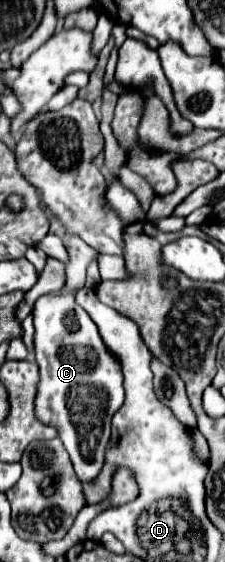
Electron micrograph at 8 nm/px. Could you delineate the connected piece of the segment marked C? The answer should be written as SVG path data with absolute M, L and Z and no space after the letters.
M67 236L65 242L68 248L65 290L43 294L33 306L35 358L41 370L35 412L41 422L59 430L79 480L95 482L105 462L111 418L123 404L123 374L119 360L107 352L91 316L75 302L75 292L79 290L76 287L84 286L86 269L97 256L97 250L78 236Z

